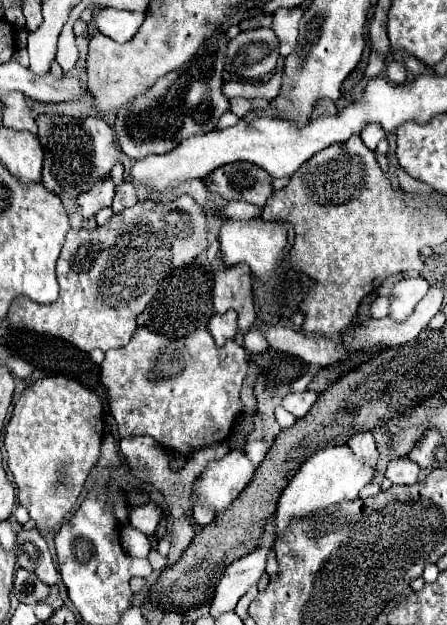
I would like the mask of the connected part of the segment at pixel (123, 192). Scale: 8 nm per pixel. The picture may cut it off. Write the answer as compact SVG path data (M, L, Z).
M122 182L122 184L118 184L118 188L116 188L116 196L114 196L112 210L118 214L118 212L122 212L124 208L130 208L130 206L134 204L134 200L138 200L138 194L136 194L134 186L128 184L128 182Z

